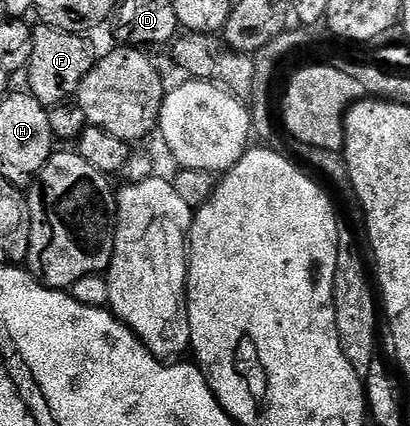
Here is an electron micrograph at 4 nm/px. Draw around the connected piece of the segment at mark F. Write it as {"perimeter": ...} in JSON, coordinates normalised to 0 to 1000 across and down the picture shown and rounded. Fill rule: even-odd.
{"perimeter":[[[107,54],[93,56],[80,70],[76,92],[76,138],[66,178],[71,178],[68,216],[78,218],[95,242],[112,251],[156,246],[171,232],[185,230],[193,195],[222,167],[232,141],[227,106],[215,85],[193,77],[166,77]]]}

